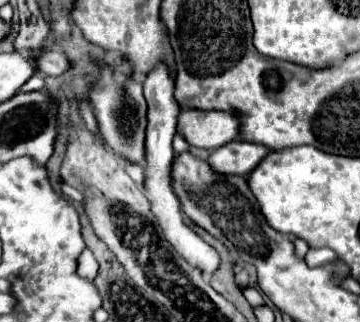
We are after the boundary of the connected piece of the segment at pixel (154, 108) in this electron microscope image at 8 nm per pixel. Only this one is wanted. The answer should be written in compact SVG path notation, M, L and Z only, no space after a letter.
M156 64L146 80L144 80L144 98L148 102L148 128L146 128L146 196L152 200L154 216L158 218L160 228L164 230L166 240L178 250L182 258L186 258L190 264L206 272L208 276L218 268L218 254L212 246L208 246L200 236L196 236L184 222L182 222L182 210L178 204L178 198L174 198L174 190L170 190L170 162L174 158L172 152L172 138L176 134L178 114L182 112L180 104L174 98L174 76L166 64Z

